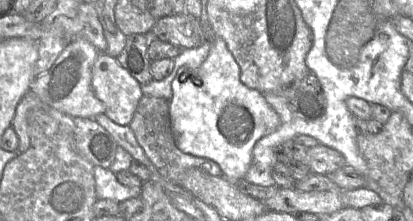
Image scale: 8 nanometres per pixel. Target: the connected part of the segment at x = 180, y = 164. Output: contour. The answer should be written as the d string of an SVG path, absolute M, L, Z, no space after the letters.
M144 95L138 103L129 127L147 158L166 180L177 182L181 173L189 169L199 169L212 176L224 177L221 168L214 161L188 155L178 149L171 127L169 101Z

